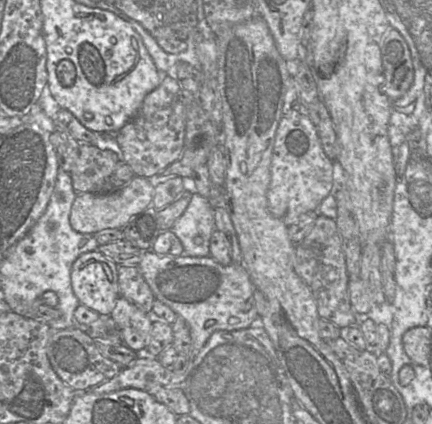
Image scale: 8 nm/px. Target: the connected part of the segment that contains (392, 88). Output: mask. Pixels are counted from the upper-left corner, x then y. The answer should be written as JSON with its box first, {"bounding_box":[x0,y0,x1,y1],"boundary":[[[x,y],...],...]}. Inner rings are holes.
{"bounding_box":[381,27,414,101],"boundary":[[[393,27],[385,32],[381,57],[384,72],[383,91],[390,100],[395,101],[411,87],[414,68],[405,39]]]}

